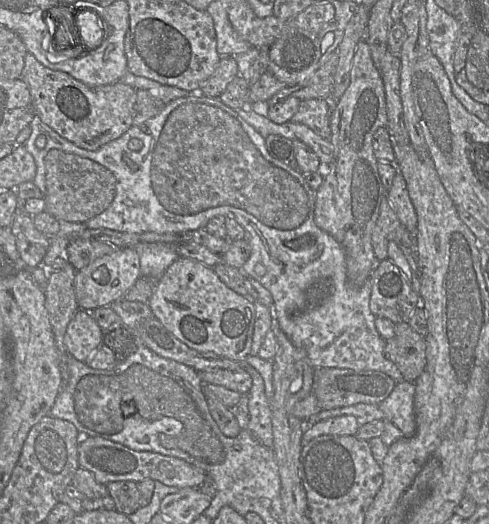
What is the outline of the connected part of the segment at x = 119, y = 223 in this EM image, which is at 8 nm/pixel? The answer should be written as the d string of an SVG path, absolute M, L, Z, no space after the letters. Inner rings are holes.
M191 92L188 96L180 97L175 100L172 100L165 104L163 109L158 115L146 121L142 125L132 125L123 135L119 138L110 141L109 143L103 145L97 150L90 151L76 146L74 143L69 140L61 137L57 132L55 132L51 127L46 125L41 121L41 119L35 115L33 120L30 123L31 135L28 140L23 145L27 151L33 156L35 165L36 165L36 175L34 177L33 183L39 188L42 193L42 197L46 193L45 185L45 155L51 149L59 149L67 153L72 153L83 158L90 159L100 165L104 166L110 170L116 178L116 194L114 200L110 206L104 210L101 214L90 219L86 223L77 223L69 222L64 220L59 221L59 231L56 235L50 237L50 246L46 252L46 255L43 259L42 266L48 268L52 262L61 256L64 256L66 247L69 241L80 235L86 229L99 229L106 228L119 232L127 233L144 233L144 232L155 232L159 234L171 233L179 234L187 231L194 231L199 229L204 229L208 221L214 217L231 217L235 219L246 231L246 238L251 247L251 254L242 266L242 271L246 277L251 277L263 285L272 295L273 304L272 311L275 317L275 322L279 325L281 330L285 333L288 339L299 349L302 349L309 362L313 365L314 368L347 368L352 370L372 370L380 371L388 376L390 376L396 384L403 381L404 378L396 367L396 365L387 359L384 354L384 348L386 341L379 335L375 327L375 318L376 316L370 310L370 296L371 296L371 277L368 278L365 283L360 286L352 285L347 279L346 273L346 254L341 246L341 244L329 233L319 228L314 222L314 208L316 200L316 191L313 190L305 181L303 173L299 169L291 168L285 165L283 162L279 161L270 156L267 148L265 146L265 138L255 130L253 126L247 123L238 113L238 111L225 105L218 97L207 97L201 92ZM43 135L46 137L46 146L43 149L39 149L35 145L35 141L38 136ZM132 138L141 139L144 143L144 146L139 151L132 151L128 148L128 142ZM308 236L310 238L309 243L299 245L299 241L302 237ZM312 283L321 284L321 286L329 288L329 294L317 305L308 305L307 302L307 289ZM356 347L363 348L366 351L366 358L358 360L353 356L353 349Z

